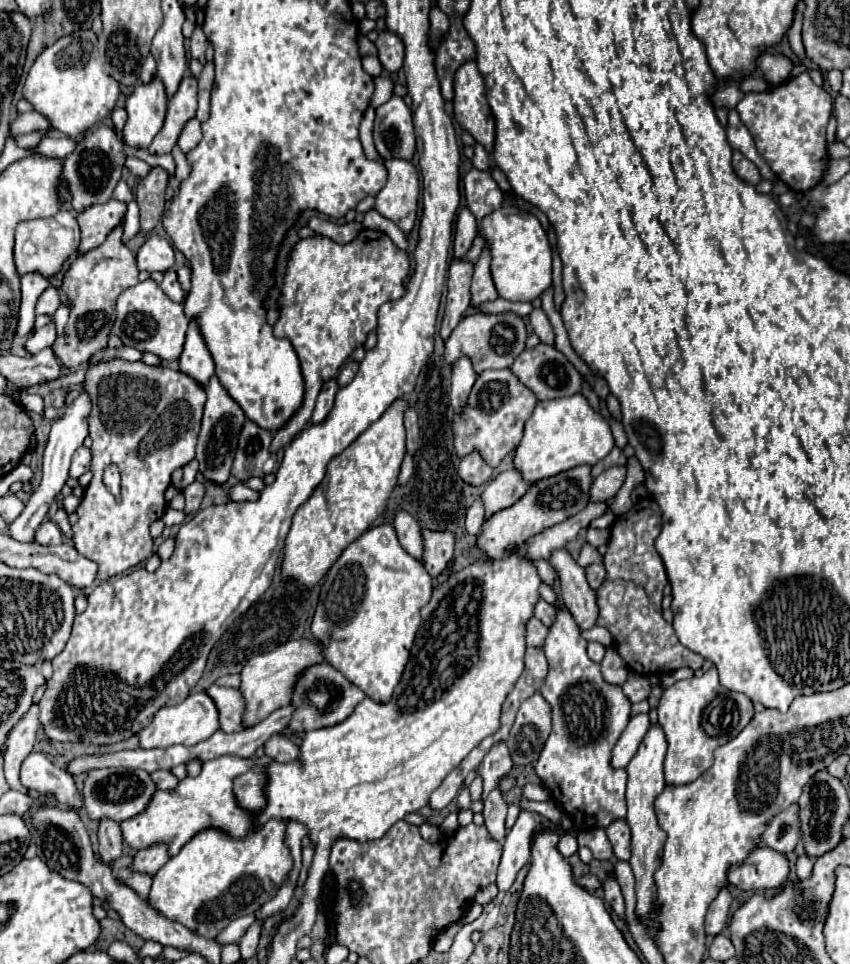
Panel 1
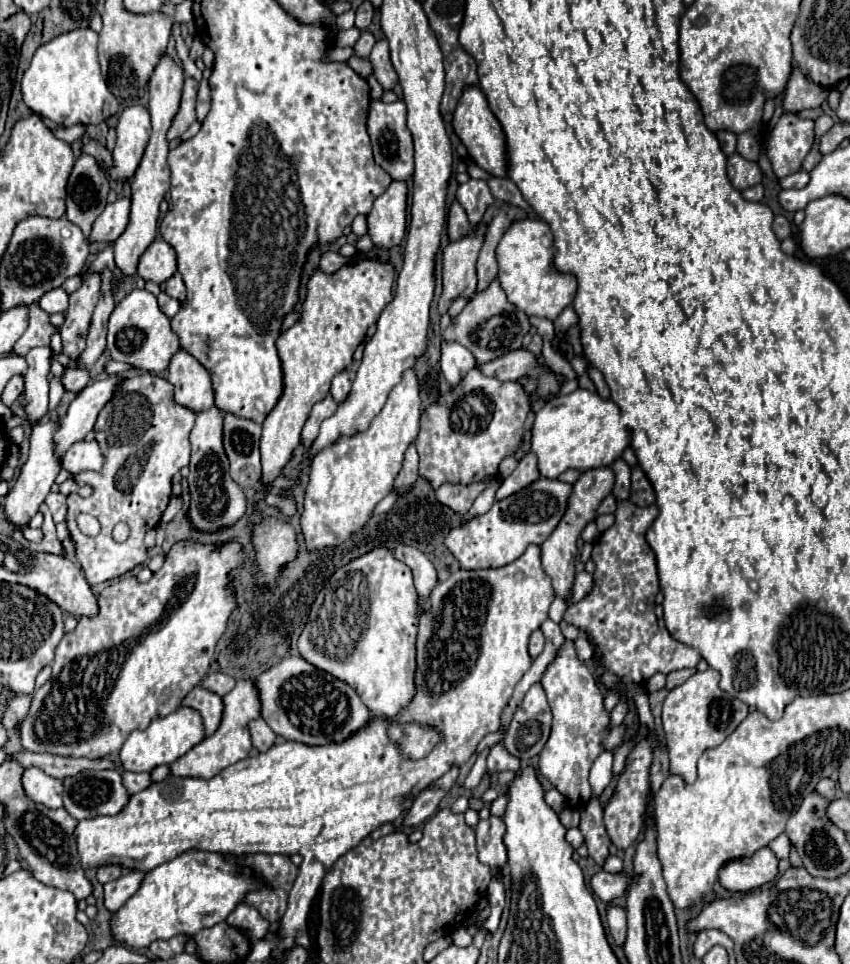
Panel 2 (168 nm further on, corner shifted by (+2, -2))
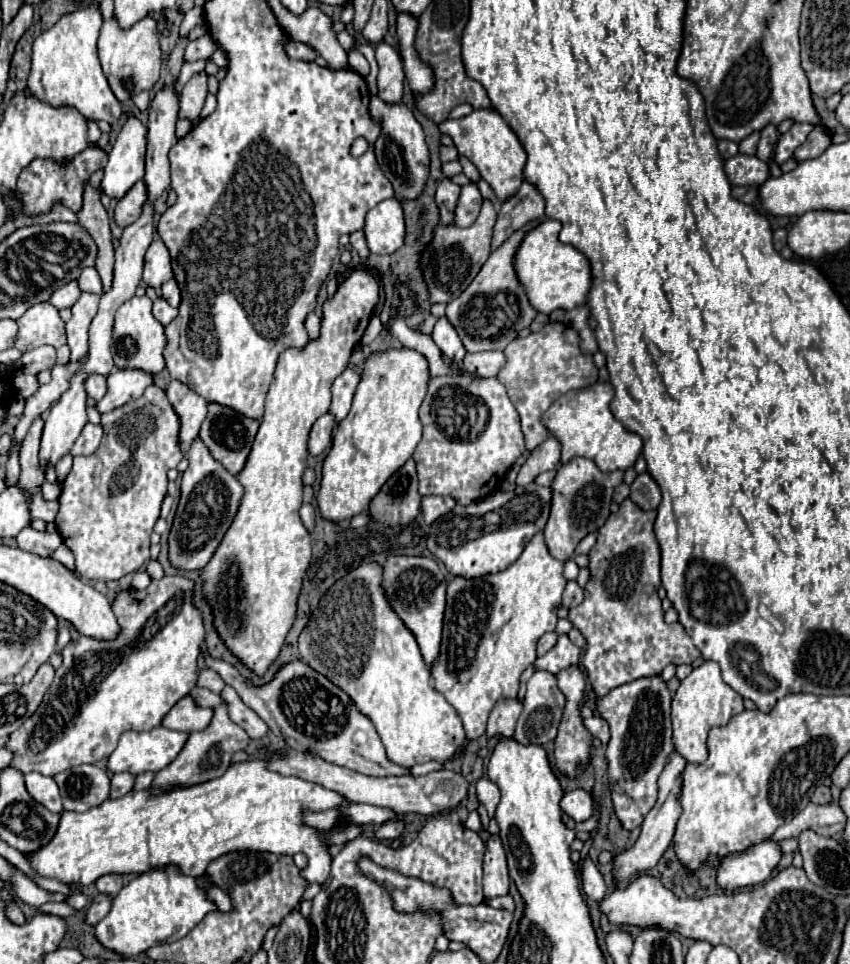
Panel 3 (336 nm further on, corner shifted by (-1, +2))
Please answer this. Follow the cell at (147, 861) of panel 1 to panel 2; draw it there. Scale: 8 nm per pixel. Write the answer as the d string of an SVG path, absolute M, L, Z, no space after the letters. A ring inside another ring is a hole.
M131 871L131 873L107 883L105 885L105 895L103 895L105 909L115 913L139 889L139 883L141 883L143 875L145 873L141 873L141 871Z

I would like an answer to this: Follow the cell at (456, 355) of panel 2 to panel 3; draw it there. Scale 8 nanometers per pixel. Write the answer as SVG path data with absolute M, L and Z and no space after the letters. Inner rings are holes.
M446 317L438 319L438 323L434 325L432 331L432 339L438 345L438 349L442 351L442 355L446 357L446 361L454 363L454 365L462 365L462 359L466 355L466 349L458 337L458 333L454 331L454 327L448 323Z

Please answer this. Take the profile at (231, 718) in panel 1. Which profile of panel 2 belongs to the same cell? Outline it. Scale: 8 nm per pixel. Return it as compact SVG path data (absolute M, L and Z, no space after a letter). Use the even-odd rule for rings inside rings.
M197 685L181 703L181 707L189 707L195 709L201 717L203 717L203 729L205 735L209 737L211 733L215 733L215 729L219 727L219 721L223 717L223 701L219 695L203 689L201 685Z

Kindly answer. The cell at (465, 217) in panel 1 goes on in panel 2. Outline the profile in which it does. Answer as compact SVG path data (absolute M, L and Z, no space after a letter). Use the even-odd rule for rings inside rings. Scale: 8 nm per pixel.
M453 201L449 207L449 215L447 215L447 235L451 241L457 241L461 237L465 237L469 233L471 225L467 221L467 213L465 209L459 205L459 201Z

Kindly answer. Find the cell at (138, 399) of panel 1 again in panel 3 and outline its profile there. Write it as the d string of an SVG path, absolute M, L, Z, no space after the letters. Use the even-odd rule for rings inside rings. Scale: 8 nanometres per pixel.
M150 385L140 399L126 403L110 413L102 415L102 445L98 453L90 457L74 457L70 475L66 477L60 493L60 511L56 517L56 529L64 545L74 553L76 571L82 579L110 581L120 579L126 573L138 571L150 559L150 533L160 517L160 505L168 493L168 469L176 467L184 453L180 449L180 417L176 415L166 393L158 385Z

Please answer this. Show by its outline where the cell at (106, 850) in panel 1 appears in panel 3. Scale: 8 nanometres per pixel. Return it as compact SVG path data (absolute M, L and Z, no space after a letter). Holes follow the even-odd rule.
M108 873L108 875L102 875L98 881L96 881L96 887L100 893L108 893L108 895L118 895L118 891L122 889L122 875L118 873Z

